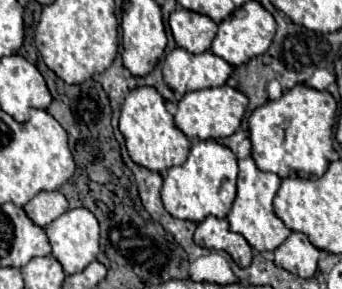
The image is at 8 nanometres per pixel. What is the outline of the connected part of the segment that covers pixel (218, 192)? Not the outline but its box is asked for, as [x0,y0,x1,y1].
[162,141,238,223]

